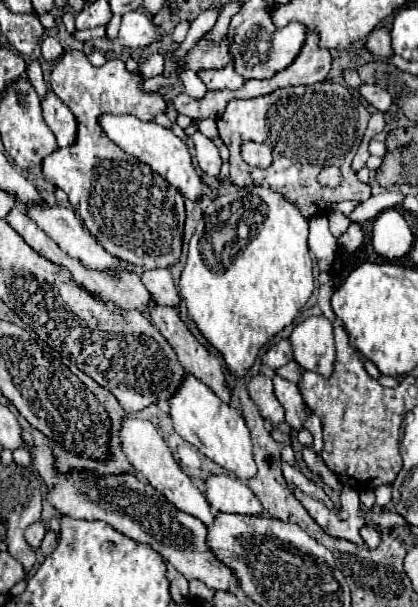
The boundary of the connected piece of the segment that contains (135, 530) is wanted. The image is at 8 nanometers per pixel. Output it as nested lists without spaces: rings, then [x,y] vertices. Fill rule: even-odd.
[[[49,445],[31,447],[31,463],[37,469],[39,477],[47,485],[47,503],[51,503],[61,515],[71,519],[101,519],[107,521],[113,529],[119,529],[123,535],[131,537],[139,543],[149,543],[153,549],[159,549],[165,561],[169,561],[185,579],[199,579],[213,591],[231,591],[237,583],[231,569],[227,569],[205,543],[205,525],[179,511],[173,503],[169,503],[157,489],[153,489],[147,481],[131,475],[95,475],[93,471],[71,471],[59,473],[55,467],[55,457]],[[101,491],[101,495],[97,493]]]

